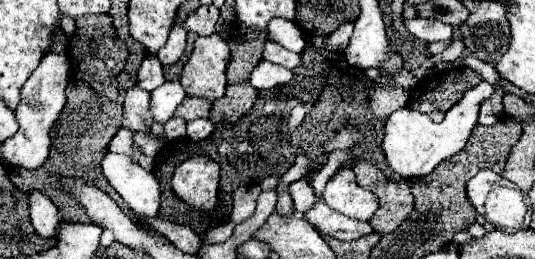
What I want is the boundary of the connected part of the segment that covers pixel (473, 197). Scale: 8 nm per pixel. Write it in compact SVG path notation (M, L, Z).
M483 170L477 172L477 176L473 176L467 182L467 198L473 204L473 208L477 213L485 218L485 202L487 202L487 192L495 186L503 186L503 188L517 188L515 184L511 184L509 180L505 180L503 176L491 172L491 170Z

